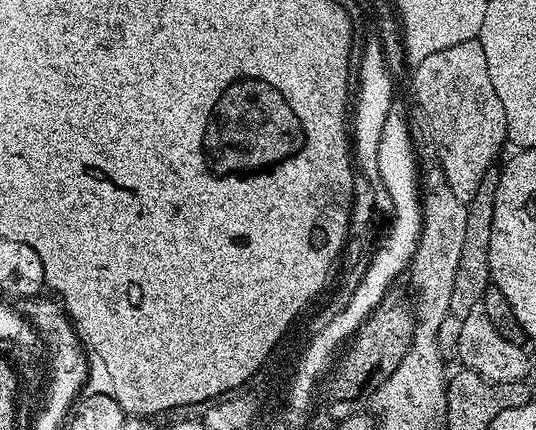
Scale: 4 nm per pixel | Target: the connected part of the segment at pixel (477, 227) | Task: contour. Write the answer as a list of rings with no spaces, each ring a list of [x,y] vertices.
[[[493,169],[482,177],[482,185],[472,195],[472,200],[466,204],[466,241],[462,244],[462,255],[458,261],[454,285],[450,293],[450,305],[442,325],[438,329],[438,349],[445,357],[456,355],[458,333],[462,333],[462,321],[466,321],[466,313],[474,309],[474,305],[481,303],[484,291],[490,284],[488,273],[488,250],[490,249],[490,229],[492,228],[492,202],[496,192],[496,182],[500,176],[499,170]]]

